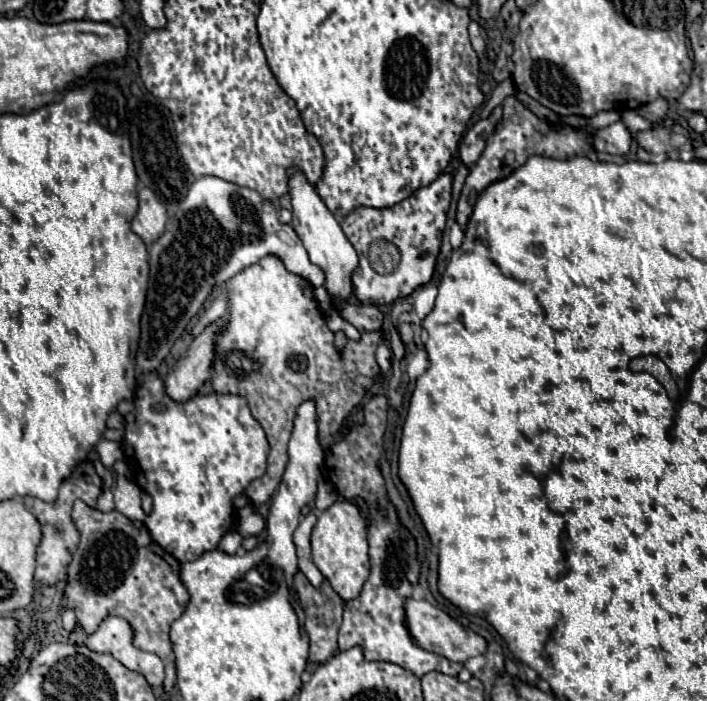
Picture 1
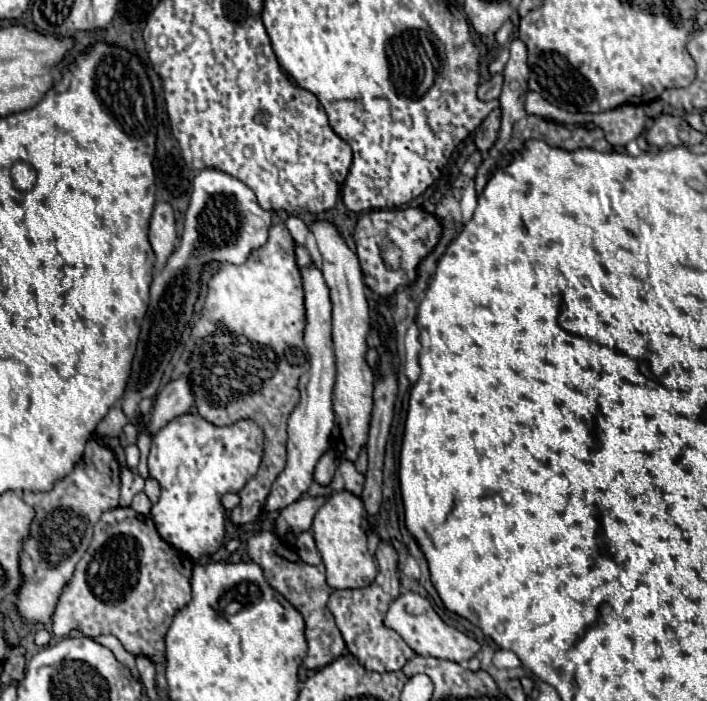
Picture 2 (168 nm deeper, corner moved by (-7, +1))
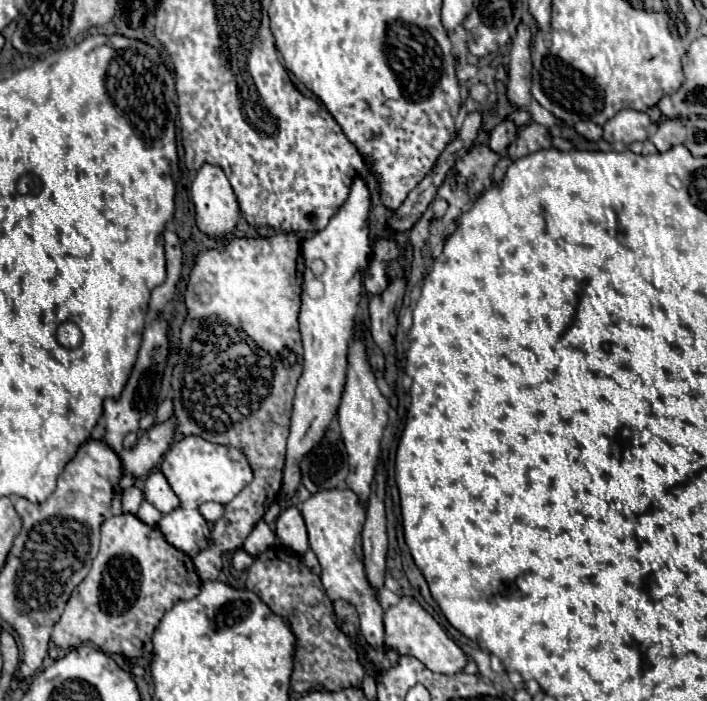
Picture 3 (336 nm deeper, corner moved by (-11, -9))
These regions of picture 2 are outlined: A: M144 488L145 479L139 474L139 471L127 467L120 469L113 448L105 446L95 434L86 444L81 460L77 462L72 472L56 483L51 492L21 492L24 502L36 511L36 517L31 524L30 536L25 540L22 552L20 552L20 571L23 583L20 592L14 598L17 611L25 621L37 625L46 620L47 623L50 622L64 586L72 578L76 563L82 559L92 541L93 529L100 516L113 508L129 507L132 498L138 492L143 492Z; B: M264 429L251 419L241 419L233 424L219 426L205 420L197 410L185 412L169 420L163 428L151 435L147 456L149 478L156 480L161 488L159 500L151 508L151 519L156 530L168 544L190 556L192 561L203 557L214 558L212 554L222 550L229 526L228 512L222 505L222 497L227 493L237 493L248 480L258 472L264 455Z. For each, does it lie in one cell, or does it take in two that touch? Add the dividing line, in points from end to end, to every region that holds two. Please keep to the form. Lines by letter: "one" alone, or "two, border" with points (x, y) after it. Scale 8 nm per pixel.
A: two, border (121, 469), (119, 471), (119, 506)
B: one

